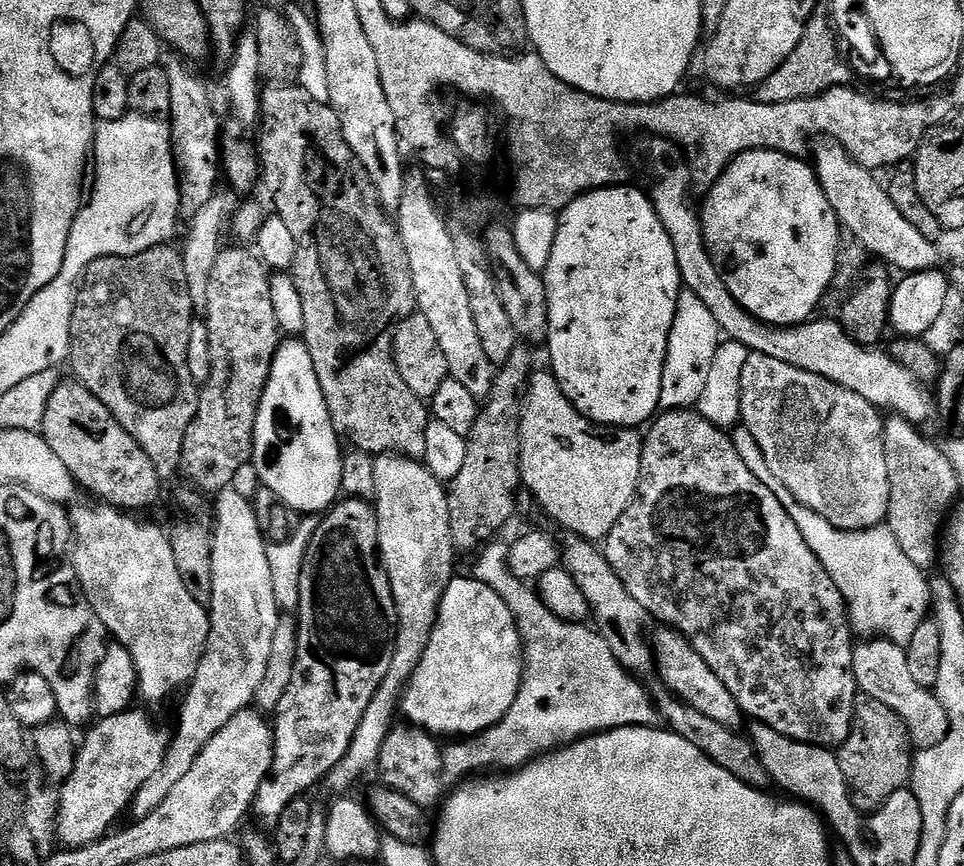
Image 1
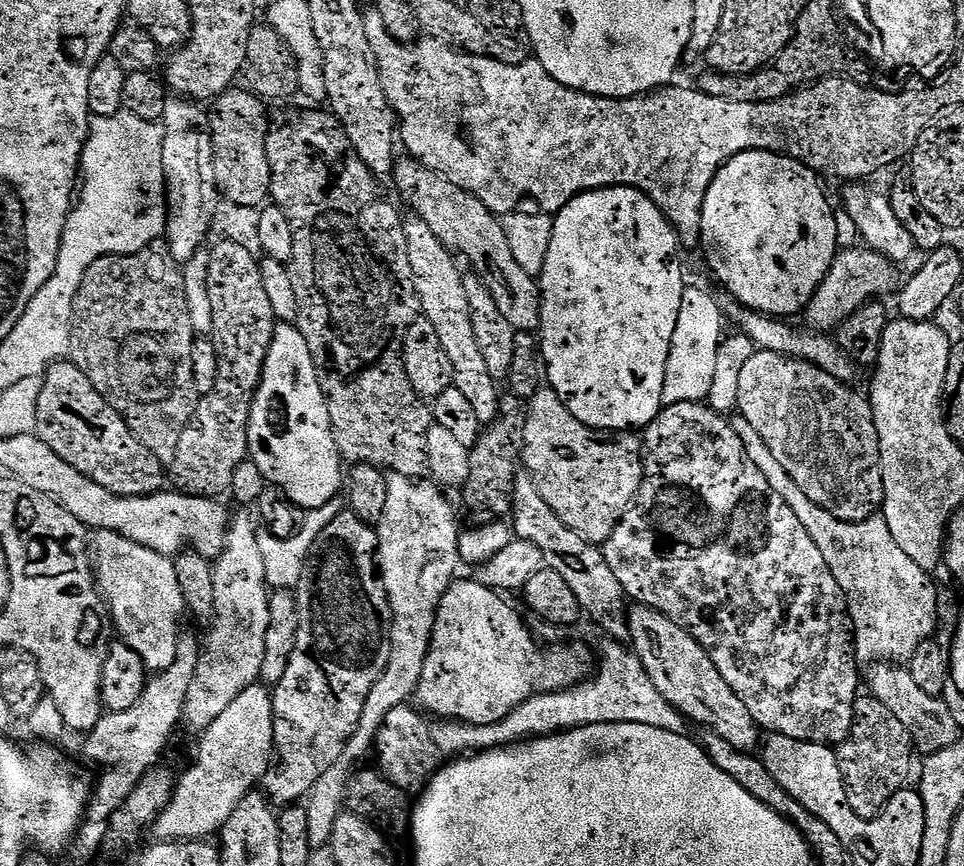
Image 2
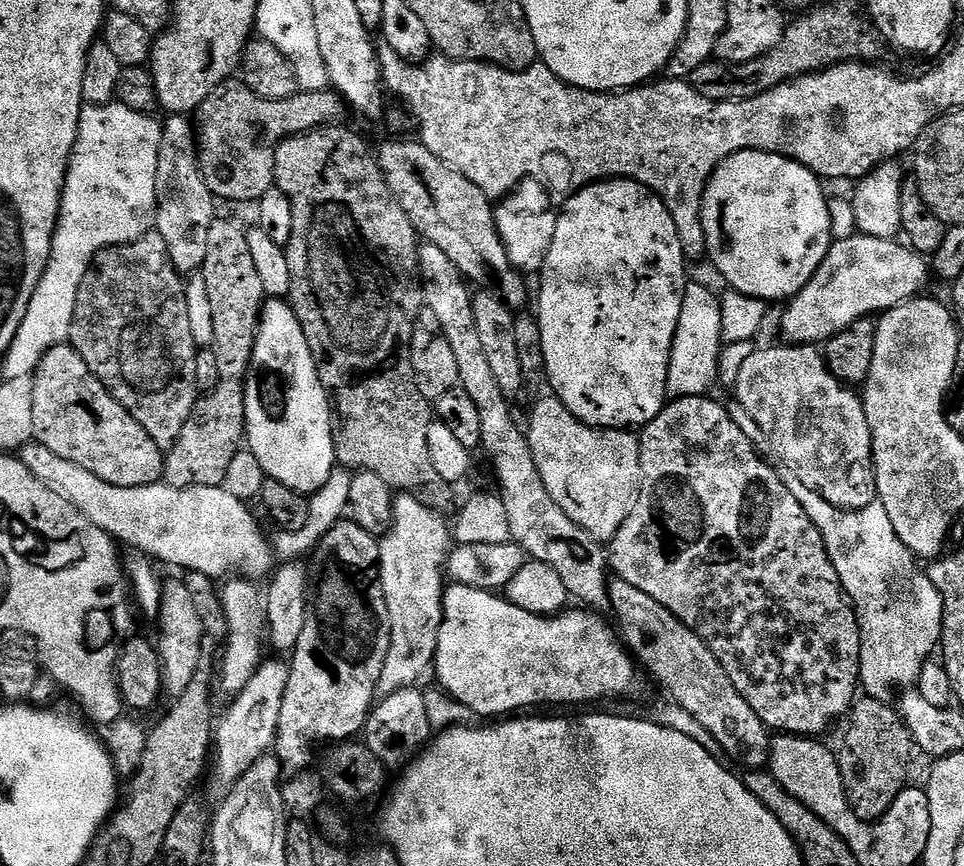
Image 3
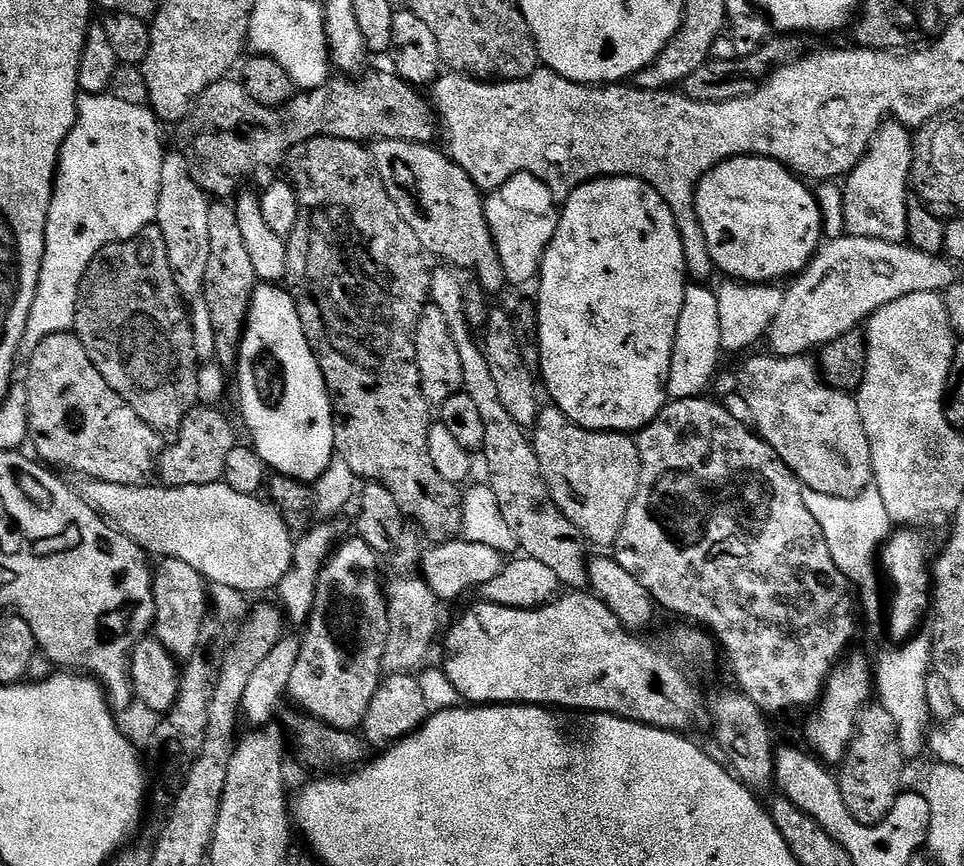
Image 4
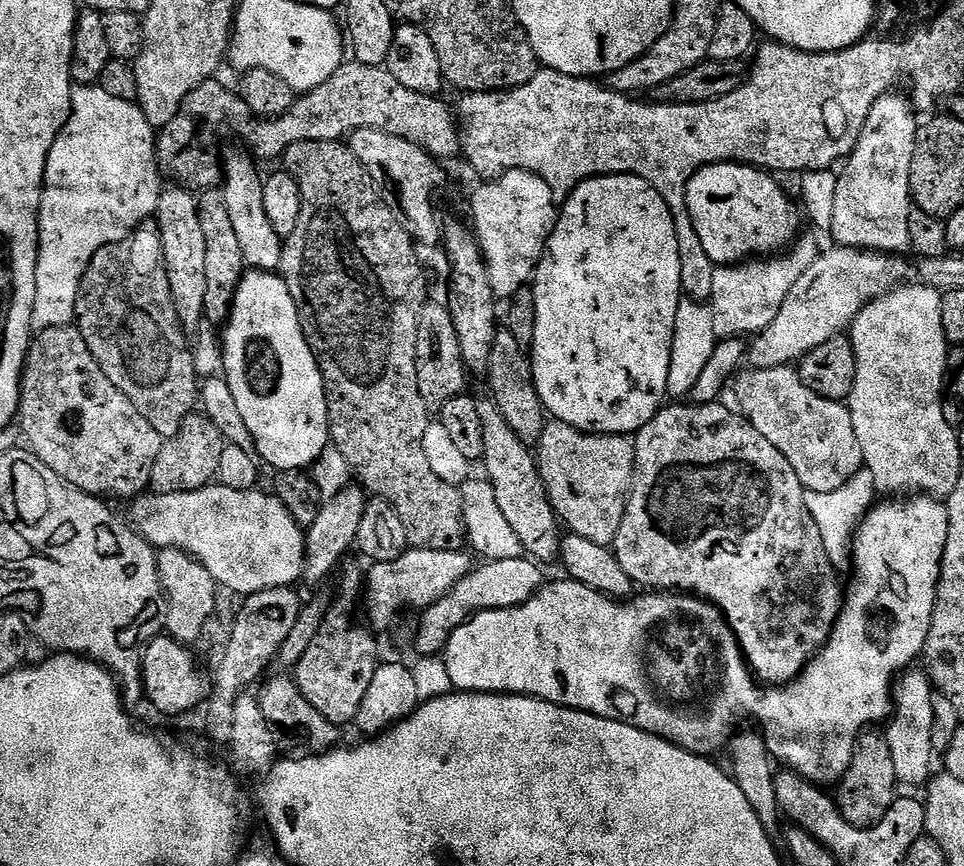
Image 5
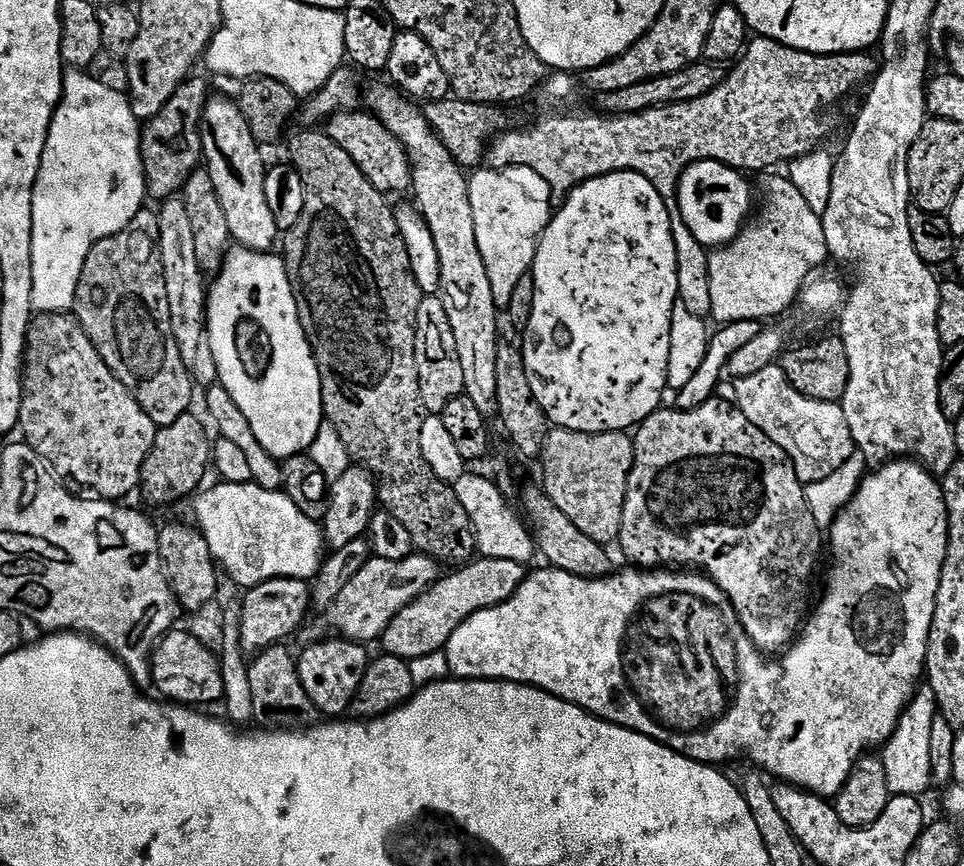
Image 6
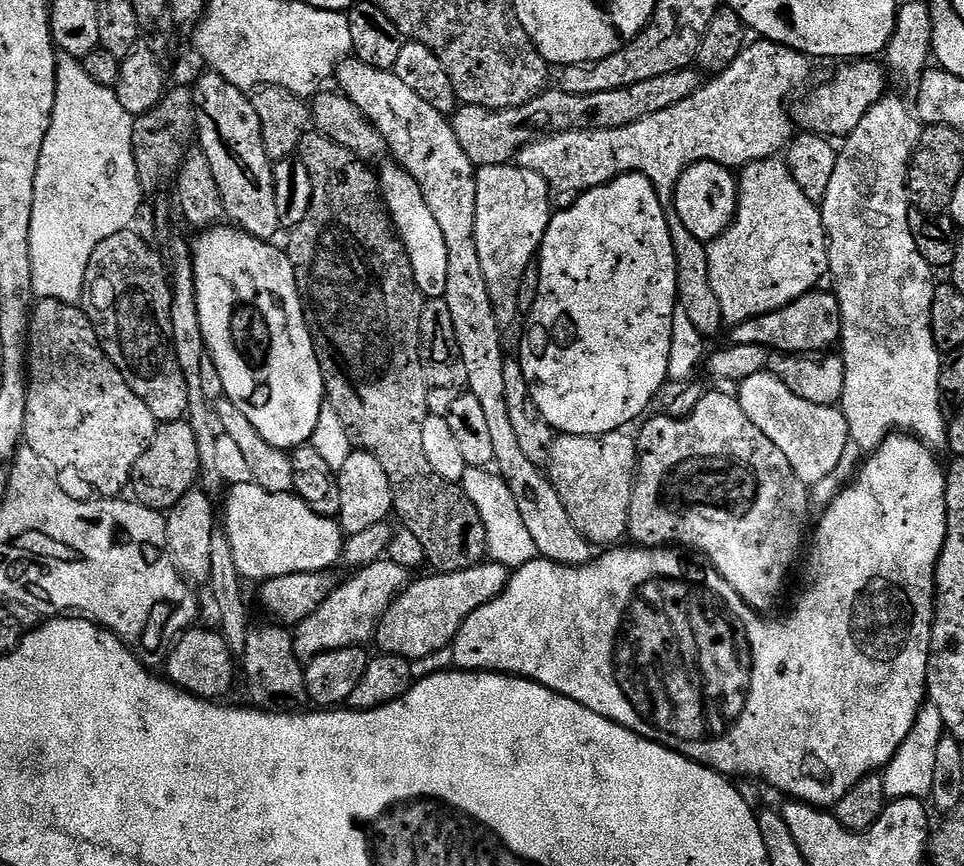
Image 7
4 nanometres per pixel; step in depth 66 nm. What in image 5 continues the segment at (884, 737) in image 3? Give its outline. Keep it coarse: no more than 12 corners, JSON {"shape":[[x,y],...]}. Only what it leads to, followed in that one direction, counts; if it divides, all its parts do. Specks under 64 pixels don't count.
{"shape":[[865,730],[834,792],[856,828],[879,824],[898,798],[890,746]]}

